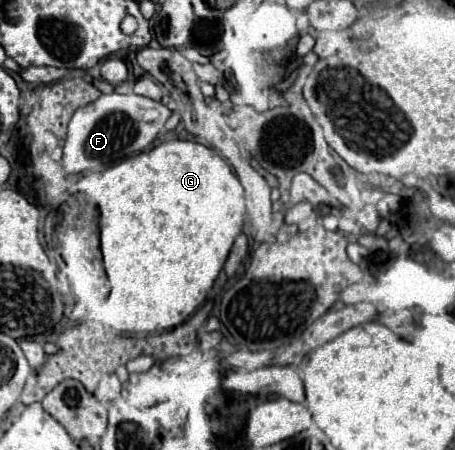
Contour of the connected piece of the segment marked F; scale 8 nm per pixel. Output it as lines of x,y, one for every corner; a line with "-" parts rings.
101,95
97,101
79,107
71,117
63,145
63,169
71,175
83,171
103,171
151,145
169,117
171,111
163,103
143,95

